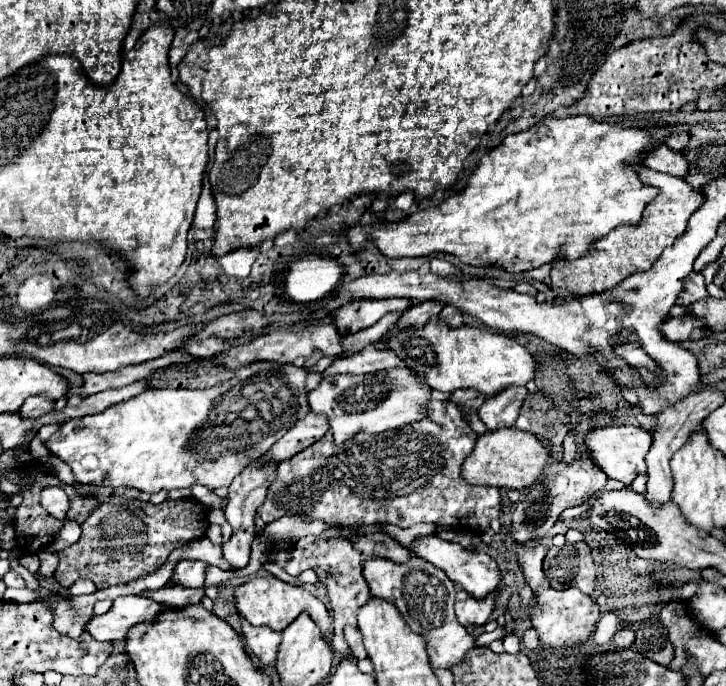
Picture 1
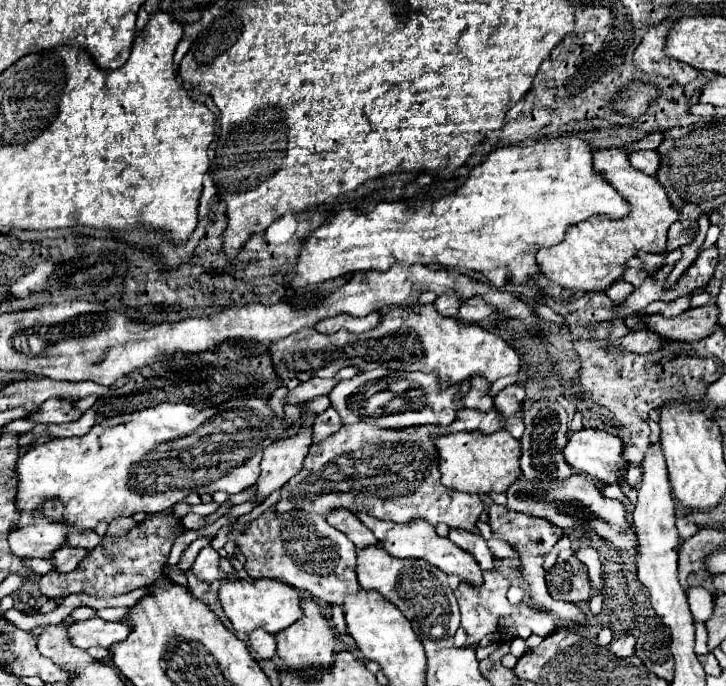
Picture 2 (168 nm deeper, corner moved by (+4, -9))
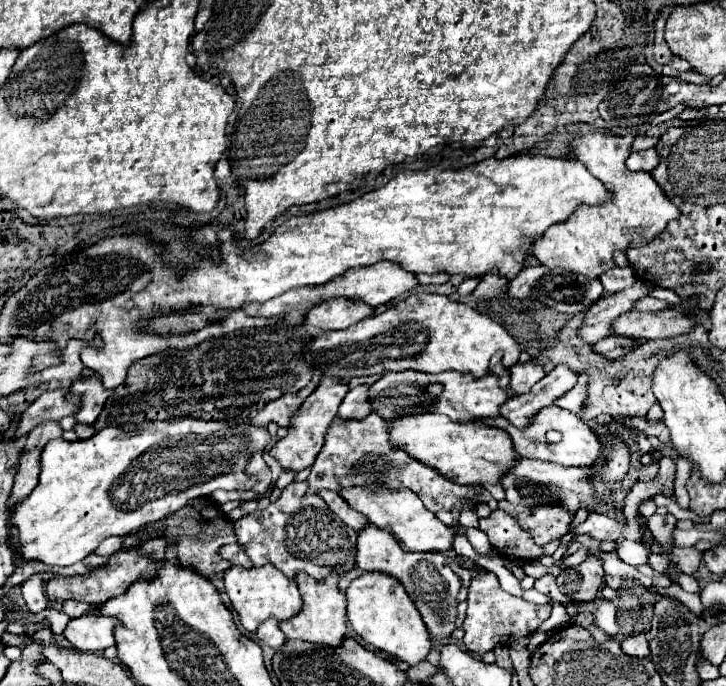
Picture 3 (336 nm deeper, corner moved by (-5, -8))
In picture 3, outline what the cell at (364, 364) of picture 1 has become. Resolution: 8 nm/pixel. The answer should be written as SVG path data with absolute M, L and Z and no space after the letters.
M301 388L295 394L283 394L281 398L269 402L255 418L251 418L253 424L257 426L267 426L269 422L277 422L279 426L289 426L291 416L295 410L305 402L305 398L311 394L311 388Z

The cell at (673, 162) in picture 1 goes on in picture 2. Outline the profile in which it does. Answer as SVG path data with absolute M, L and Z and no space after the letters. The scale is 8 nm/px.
M634 151L628 155L628 161L634 169L646 175L656 175L656 169L660 165L660 155L658 151Z

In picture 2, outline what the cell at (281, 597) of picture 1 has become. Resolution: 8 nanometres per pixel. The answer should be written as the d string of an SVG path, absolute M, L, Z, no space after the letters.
M254 579L254 581L224 581L220 587L220 603L222 609L226 613L226 617L230 619L230 623L234 625L234 629L238 633L250 633L258 627L266 629L268 633L276 633L286 629L288 625L292 625L294 621L300 619L300 593L294 587L288 587L280 581L274 579Z

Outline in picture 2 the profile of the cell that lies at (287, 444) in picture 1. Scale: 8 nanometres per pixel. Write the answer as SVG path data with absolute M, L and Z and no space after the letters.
M328 407L324 413L320 413L312 425L312 433L314 433L314 443L320 443L320 439L330 437L332 433L336 433L342 427L340 423L340 415L336 413L334 407Z

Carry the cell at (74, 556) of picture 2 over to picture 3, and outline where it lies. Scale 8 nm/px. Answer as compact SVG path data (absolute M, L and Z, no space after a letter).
M119 536L105 538L105 540L103 540L103 542L97 546L95 554L99 554L99 556L111 556L113 552L117 552L117 550L121 548L121 540L123 540L123 538L119 538Z

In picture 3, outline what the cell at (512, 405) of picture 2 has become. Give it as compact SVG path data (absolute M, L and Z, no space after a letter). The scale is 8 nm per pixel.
M527 362L527 364L517 364L511 370L511 382L509 382L509 390L513 390L515 394L525 394L531 390L531 386L535 382L539 382L545 376L543 368L537 366L535 362Z

